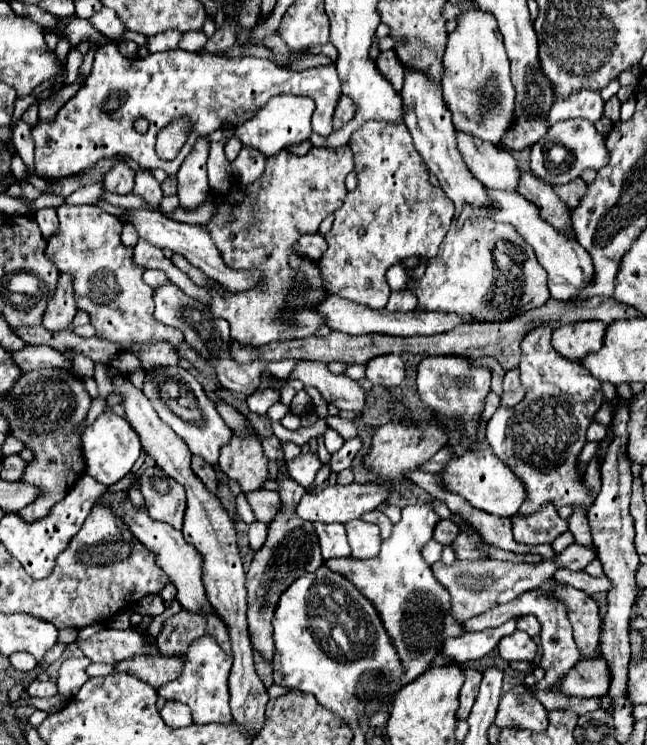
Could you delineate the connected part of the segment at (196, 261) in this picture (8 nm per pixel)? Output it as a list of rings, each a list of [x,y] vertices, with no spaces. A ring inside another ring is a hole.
[[[137,208],[137,210],[127,210],[127,214],[123,214],[121,218],[123,226],[133,226],[139,234],[139,238],[145,238],[147,242],[151,242],[157,248],[169,248],[175,254],[185,256],[193,266],[197,266],[199,270],[203,270],[209,278],[217,280],[219,284],[227,286],[229,290],[249,290],[251,286],[255,286],[261,280],[261,274],[257,272],[243,272],[243,270],[231,270],[223,264],[221,254],[217,252],[215,244],[211,242],[211,236],[205,232],[203,226],[193,226],[193,224],[183,224],[183,222],[175,222],[171,218],[167,218],[165,214],[157,212],[157,210],[145,210],[145,208]]]

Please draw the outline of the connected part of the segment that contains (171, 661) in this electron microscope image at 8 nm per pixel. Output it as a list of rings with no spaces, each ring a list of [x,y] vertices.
[[[135,656],[131,660],[118,662],[114,672],[131,674],[143,680],[145,684],[159,688],[163,686],[163,682],[169,682],[171,678],[175,678],[175,674],[179,674],[179,658],[175,656],[159,656],[159,658]]]

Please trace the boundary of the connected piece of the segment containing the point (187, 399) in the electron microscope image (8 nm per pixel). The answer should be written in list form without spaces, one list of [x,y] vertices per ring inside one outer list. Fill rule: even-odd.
[[[157,366],[147,370],[143,380],[143,394],[151,400],[159,418],[183,438],[193,456],[201,456],[209,464],[217,464],[219,448],[231,440],[231,428],[215,410],[213,400],[207,398],[197,378],[181,366]]]

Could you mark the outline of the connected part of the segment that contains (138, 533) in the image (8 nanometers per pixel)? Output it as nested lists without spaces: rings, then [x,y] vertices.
[[[107,492],[103,498],[99,498],[99,502],[101,502],[101,504],[109,502],[113,510],[117,510],[119,514],[123,514],[123,516],[125,516],[125,522],[127,522],[129,528],[131,528],[131,532],[135,532],[135,538],[139,538],[139,542],[143,542],[151,552],[155,552],[155,562],[165,570],[165,574],[169,576],[171,584],[177,588],[177,596],[175,596],[175,598],[177,598],[177,602],[181,604],[181,610],[187,610],[187,612],[193,612],[193,614],[201,614],[201,616],[217,616],[217,618],[221,618],[221,616],[217,614],[217,610],[209,604],[207,596],[205,596],[205,586],[203,586],[203,558],[201,558],[201,554],[195,550],[195,546],[191,546],[189,542],[185,542],[181,530],[175,530],[173,526],[167,526],[167,524],[163,524],[163,522],[151,520],[151,518],[147,516],[145,508],[135,510],[135,508],[131,506],[131,502],[125,498],[123,492]]]

